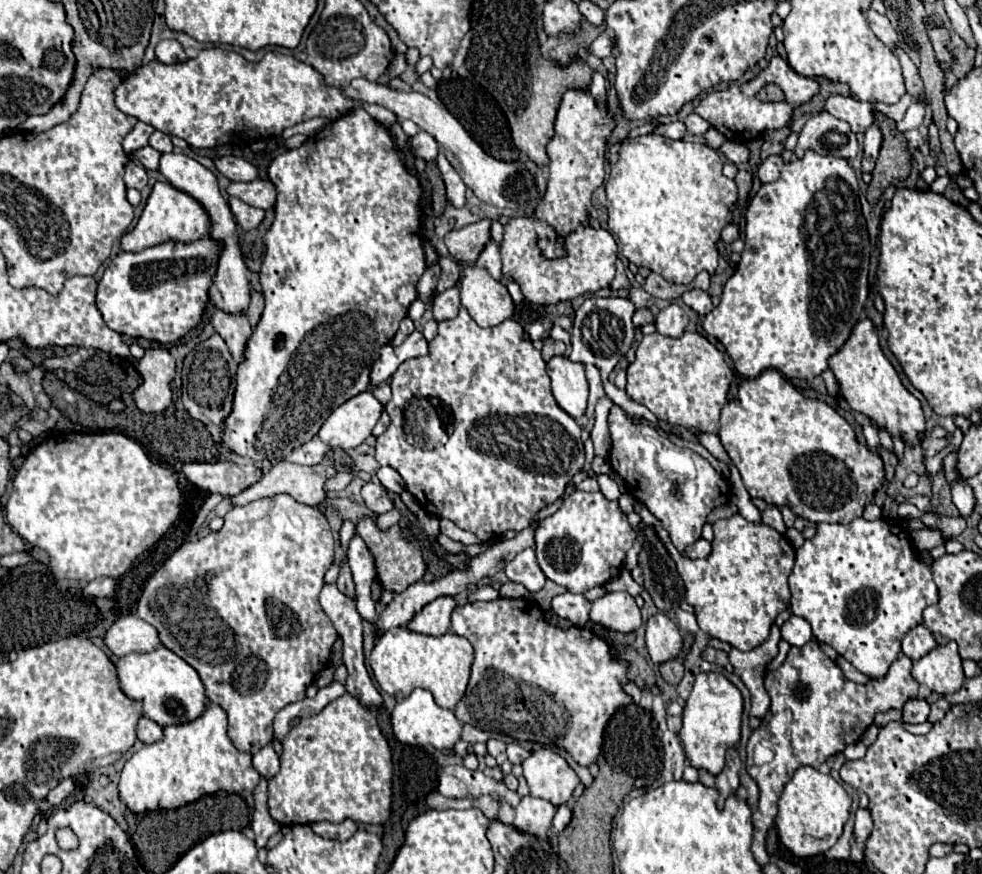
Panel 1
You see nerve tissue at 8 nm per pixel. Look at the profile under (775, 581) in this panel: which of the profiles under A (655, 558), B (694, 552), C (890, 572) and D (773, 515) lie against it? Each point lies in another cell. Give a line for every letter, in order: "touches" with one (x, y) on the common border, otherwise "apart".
A: touches (667, 550)
B: touches (699, 558)
C: touches (788, 578)
D: touches (772, 528)

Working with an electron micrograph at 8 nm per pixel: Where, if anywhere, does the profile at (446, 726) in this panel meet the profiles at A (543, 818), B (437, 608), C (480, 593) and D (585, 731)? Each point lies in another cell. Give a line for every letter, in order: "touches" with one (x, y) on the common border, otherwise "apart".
A: apart
B: apart
C: apart
D: touches (456, 717)

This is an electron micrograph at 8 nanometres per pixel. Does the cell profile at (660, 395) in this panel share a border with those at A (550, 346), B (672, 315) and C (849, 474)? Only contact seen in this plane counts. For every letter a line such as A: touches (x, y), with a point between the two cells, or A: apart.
A: apart
B: touches (670, 336)
C: touches (719, 416)

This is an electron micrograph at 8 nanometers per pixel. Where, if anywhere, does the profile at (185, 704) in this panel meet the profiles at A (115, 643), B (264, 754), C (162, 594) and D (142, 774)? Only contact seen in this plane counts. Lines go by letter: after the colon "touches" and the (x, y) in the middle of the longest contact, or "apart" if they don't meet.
A: touches (141, 653)
B: apart
C: touches (191, 666)
D: touches (188, 722)

